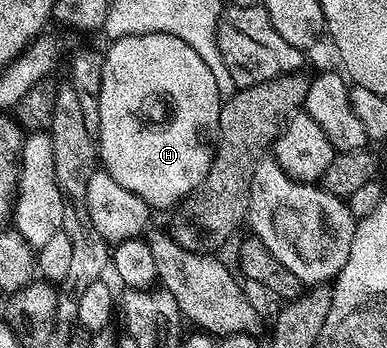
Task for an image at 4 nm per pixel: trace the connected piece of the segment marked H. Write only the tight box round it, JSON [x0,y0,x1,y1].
[98,34,222,209]

